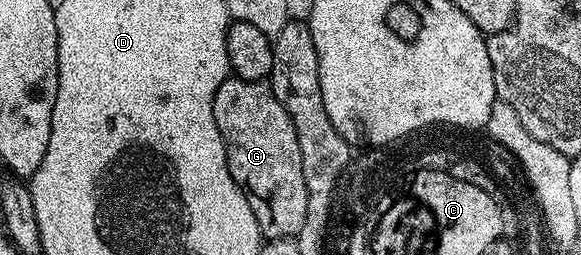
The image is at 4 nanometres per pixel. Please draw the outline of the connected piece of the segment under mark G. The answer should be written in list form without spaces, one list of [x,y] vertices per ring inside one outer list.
[[[230,76],[219,84],[213,101],[215,124],[221,133],[227,156],[227,168],[241,186],[255,212],[255,224],[259,224],[262,239],[293,238],[301,233],[303,220],[307,220],[307,184],[303,180],[303,156],[299,152],[299,136],[295,136],[295,124],[287,116],[287,108],[279,104],[272,85],[262,80],[252,82]]]

